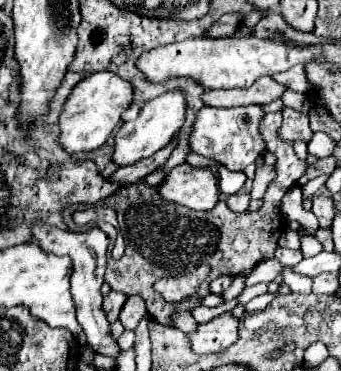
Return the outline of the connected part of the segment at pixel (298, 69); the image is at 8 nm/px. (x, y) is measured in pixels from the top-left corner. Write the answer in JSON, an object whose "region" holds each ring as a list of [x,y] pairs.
{"region":[[[297,64],[297,66],[293,66],[293,68],[281,72],[281,74],[273,74],[271,78],[273,78],[275,82],[283,84],[285,88],[295,90],[295,92],[301,92],[301,94],[311,92],[311,86],[305,82],[305,70],[303,70],[301,64]]]}

